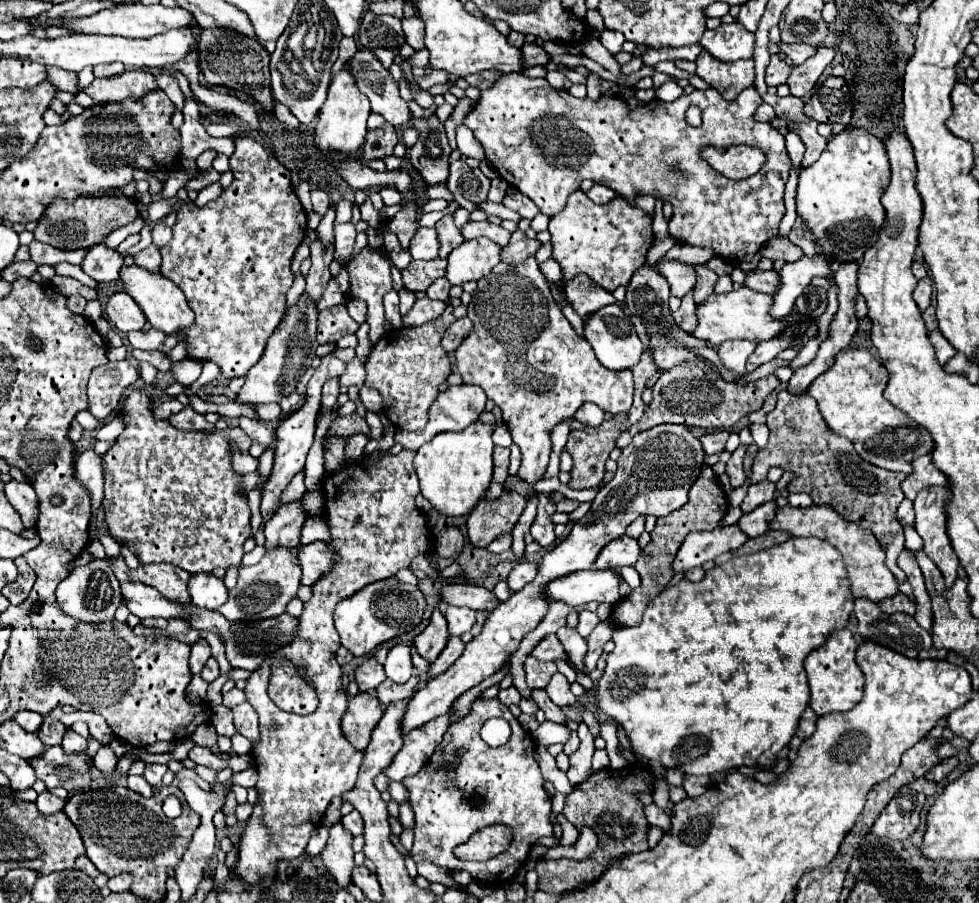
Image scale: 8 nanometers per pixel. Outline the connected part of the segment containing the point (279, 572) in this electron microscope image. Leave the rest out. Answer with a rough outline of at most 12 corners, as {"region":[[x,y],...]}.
{"region":[[267,548],[217,612],[229,622],[283,614],[301,586],[297,548]]}

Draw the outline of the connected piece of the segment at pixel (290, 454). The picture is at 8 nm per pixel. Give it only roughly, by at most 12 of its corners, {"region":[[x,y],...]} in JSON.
{"region":[[321,358],[307,402],[275,432],[275,464],[263,486],[261,516],[273,516],[293,476],[305,468],[321,408],[321,386],[347,364]]}

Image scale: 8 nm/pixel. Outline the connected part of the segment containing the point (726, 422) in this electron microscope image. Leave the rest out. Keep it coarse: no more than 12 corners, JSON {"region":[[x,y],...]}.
{"region":[[709,366],[665,370],[641,420],[617,440],[657,424],[727,430],[759,410],[777,376],[749,384]]}

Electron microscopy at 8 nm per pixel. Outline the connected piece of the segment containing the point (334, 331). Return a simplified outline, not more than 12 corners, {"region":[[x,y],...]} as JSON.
{"region":[[345,304],[319,312],[317,342],[337,342],[359,324]]}

